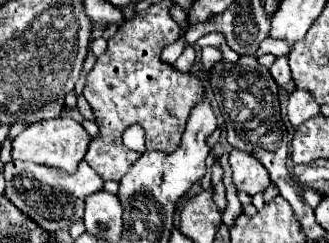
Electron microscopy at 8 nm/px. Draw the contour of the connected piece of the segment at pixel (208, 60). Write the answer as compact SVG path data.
M203 47L203 69L205 69L205 81L209 81L209 71L213 67L213 63L221 61L221 51L217 51L215 47Z

